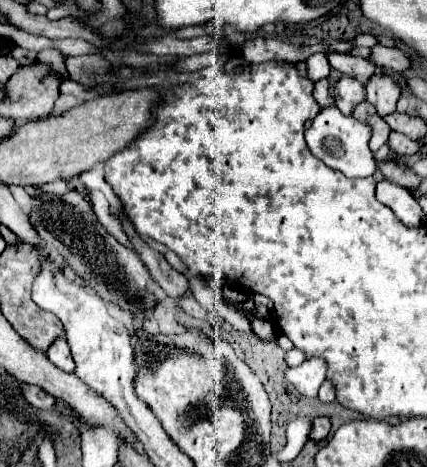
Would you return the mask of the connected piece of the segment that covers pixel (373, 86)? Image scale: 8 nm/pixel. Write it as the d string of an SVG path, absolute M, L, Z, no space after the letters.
M375 73L367 81L365 91L367 91L367 101L377 107L377 113L381 113L381 117L395 111L395 103L401 95L401 87L397 85L397 81L385 73Z

